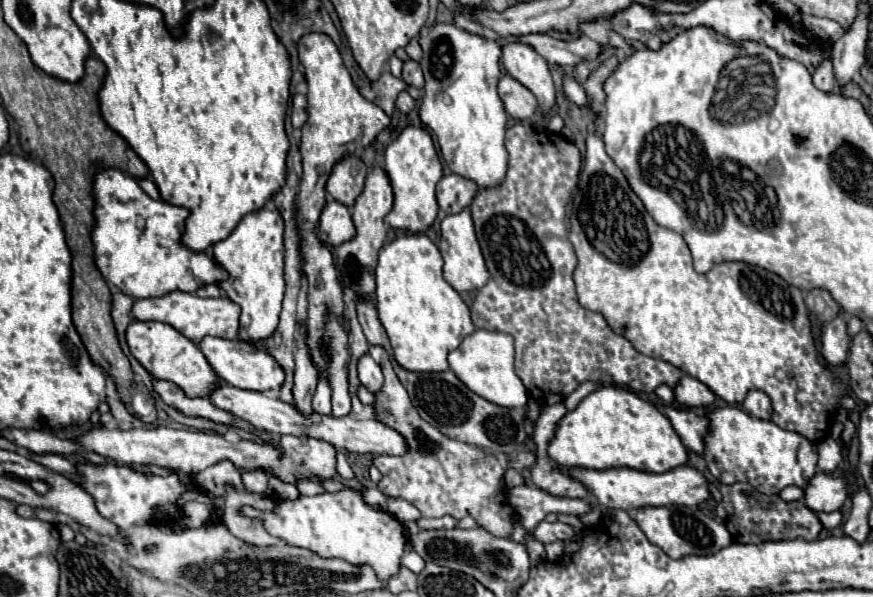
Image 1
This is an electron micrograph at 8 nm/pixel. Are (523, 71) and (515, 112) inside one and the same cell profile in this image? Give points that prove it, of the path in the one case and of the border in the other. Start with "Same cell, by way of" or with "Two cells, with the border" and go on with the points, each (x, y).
Two cells, with the border (503, 72), (509, 73), (515, 80), (521, 82), (523, 86), (526, 86), (533, 92), (540, 106), (539, 112)

